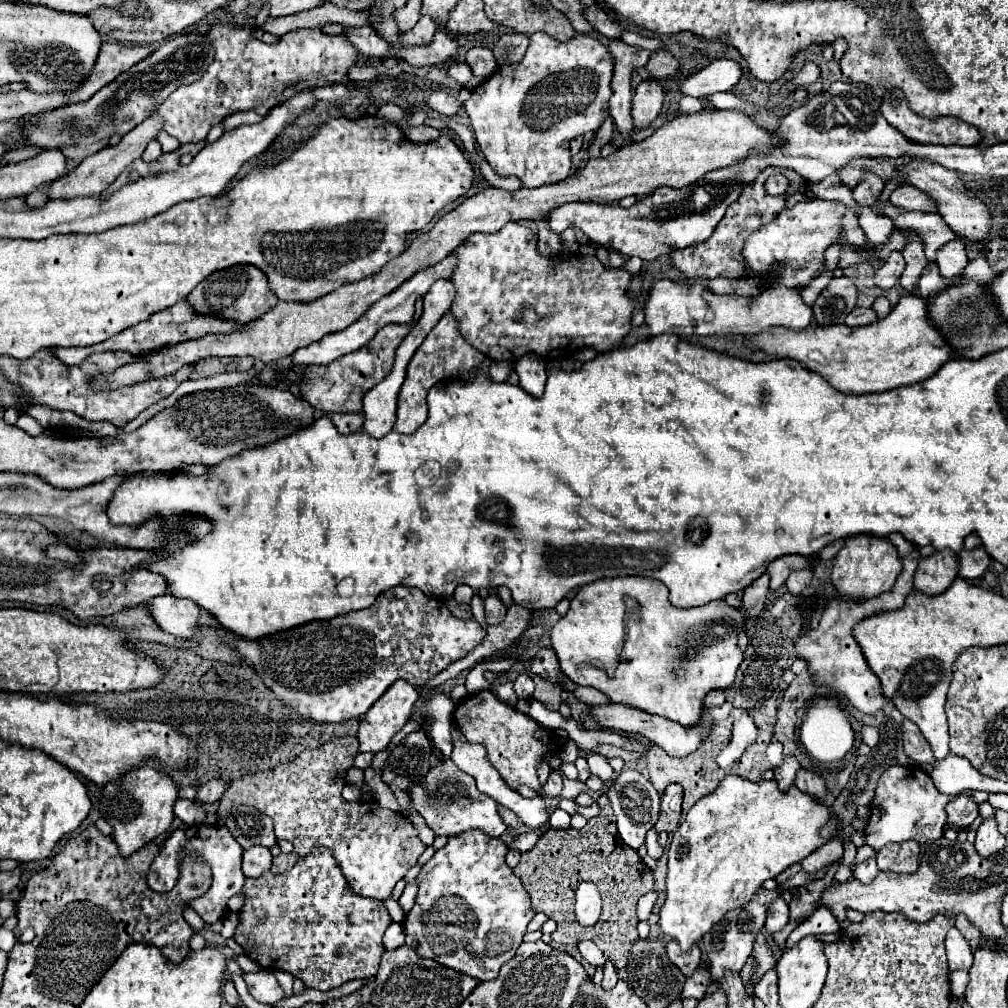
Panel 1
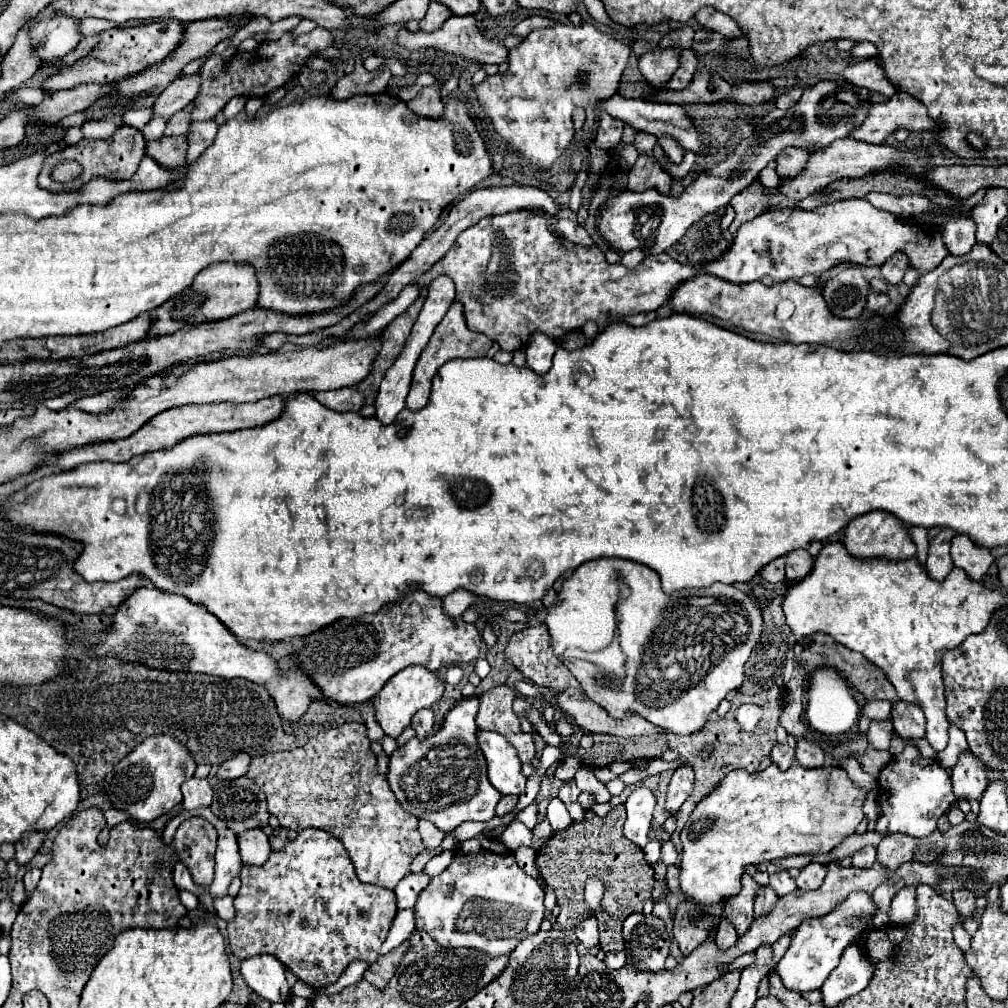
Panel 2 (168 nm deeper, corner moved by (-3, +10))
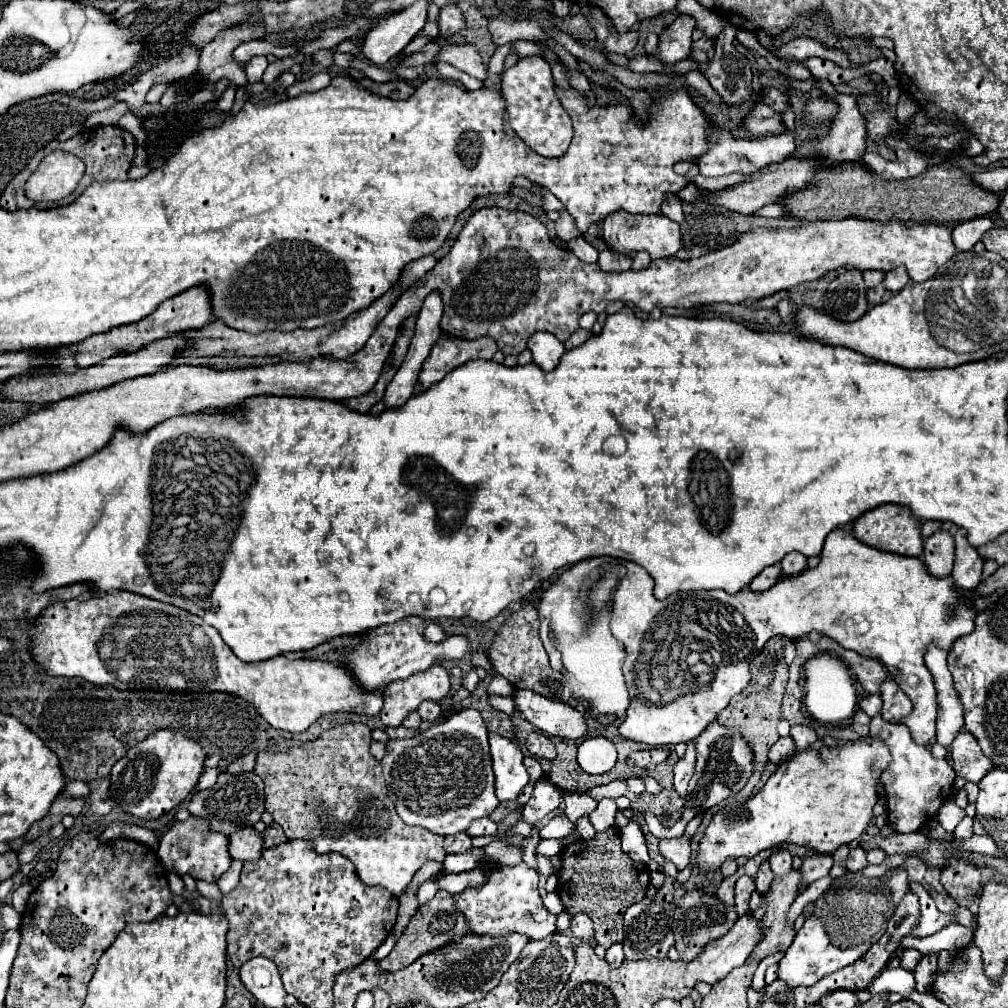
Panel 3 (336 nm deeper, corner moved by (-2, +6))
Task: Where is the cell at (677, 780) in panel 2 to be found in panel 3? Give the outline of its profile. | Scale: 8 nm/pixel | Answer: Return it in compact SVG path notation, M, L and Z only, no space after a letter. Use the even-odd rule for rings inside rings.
M688 744L688 750L686 750L684 758L680 758L678 764L674 766L674 790L680 794L680 798L686 796L688 782L690 782L690 778L694 774L694 762L696 762L694 744Z

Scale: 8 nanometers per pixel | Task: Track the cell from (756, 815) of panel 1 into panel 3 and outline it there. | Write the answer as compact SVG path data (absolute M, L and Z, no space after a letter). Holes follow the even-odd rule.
M864 738L852 744L844 744L840 748L822 748L820 752L808 750L808 752L796 754L792 760L780 764L774 770L774 774L768 778L768 782L754 796L740 802L742 810L722 808L712 816L708 828L704 830L704 836L700 838L698 850L694 854L694 860L696 860L694 872L714 882L716 878L718 880L722 878L720 868L726 860L754 858L762 850L778 850L790 844L812 848L820 854L832 854L836 848L858 840L860 834L870 824L872 808L878 800L876 782L882 770L888 766L888 762L890 762L890 752L882 744L882 740L876 740L876 738Z

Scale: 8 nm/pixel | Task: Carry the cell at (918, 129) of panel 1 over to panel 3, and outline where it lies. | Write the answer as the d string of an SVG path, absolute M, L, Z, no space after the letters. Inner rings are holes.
M838 94L836 102L840 104L840 114L832 122L830 134L818 142L806 142L794 156L826 156L826 164L842 164L856 162L866 152L866 120L860 114L858 98L852 94Z

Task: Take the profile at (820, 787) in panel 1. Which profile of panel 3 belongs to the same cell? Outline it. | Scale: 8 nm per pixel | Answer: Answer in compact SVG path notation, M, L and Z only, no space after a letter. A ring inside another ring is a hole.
M792 726L792 728L790 728L790 736L794 738L798 752L810 750L812 742L818 740L818 738L816 738L816 732L814 732L812 728L808 728L808 726Z

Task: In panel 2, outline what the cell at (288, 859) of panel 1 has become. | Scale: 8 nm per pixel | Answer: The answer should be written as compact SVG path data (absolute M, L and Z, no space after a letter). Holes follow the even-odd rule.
M279 828L279 830L275 830L275 832L269 836L271 850L273 850L273 852L281 850L281 848L283 848L287 842L291 842L295 836L297 836L297 834L295 834L293 830L285 830L285 828Z

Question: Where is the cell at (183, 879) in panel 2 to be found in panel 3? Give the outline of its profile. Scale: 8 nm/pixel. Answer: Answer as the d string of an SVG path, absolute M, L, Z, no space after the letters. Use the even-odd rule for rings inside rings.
M190 816L184 822L174 822L160 838L158 858L168 872L174 872L178 876L190 874L194 880L204 882L216 882L230 868L232 862L228 852L228 838L220 832L210 830L210 824L200 816Z

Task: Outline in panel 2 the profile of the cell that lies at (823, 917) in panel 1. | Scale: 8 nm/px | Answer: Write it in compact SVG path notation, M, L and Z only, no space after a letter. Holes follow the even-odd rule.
M781 936L775 944L771 944L771 948L773 948L773 968L771 968L771 972L777 968L777 964L779 964L779 960L783 958L783 954L785 954L785 950L789 948L789 942L791 942L791 936Z

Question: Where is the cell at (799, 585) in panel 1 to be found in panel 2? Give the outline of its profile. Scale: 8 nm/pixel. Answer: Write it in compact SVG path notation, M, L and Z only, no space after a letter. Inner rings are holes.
M795 550L787 554L785 560L785 572L787 572L787 580L791 582L799 582L803 580L813 568L813 556L807 550Z

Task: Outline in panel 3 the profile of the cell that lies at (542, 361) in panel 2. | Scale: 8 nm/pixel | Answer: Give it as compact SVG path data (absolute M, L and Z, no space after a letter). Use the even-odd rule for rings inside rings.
M536 332L528 340L528 348L532 352L532 362L540 366L544 372L550 372L558 366L560 356L566 352L562 342L548 332Z

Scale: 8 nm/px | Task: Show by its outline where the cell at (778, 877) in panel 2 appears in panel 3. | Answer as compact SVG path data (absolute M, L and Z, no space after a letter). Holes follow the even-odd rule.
M778 850L770 858L770 868L774 876L786 876L792 872L792 856L788 850Z

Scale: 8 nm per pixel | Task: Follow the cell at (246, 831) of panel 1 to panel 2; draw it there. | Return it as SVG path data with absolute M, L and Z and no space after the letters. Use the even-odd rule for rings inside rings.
M247 776L217 780L213 786L211 810L225 820L235 834L243 834L251 828L263 828L269 820L265 794Z

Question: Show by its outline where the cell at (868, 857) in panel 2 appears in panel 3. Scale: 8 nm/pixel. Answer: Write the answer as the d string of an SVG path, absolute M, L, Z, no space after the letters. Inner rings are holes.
M854 848L854 850L850 850L848 860L846 860L846 868L848 868L850 872L858 872L858 870L862 870L862 868L866 868L866 866L868 866L866 850L862 850L862 848Z

